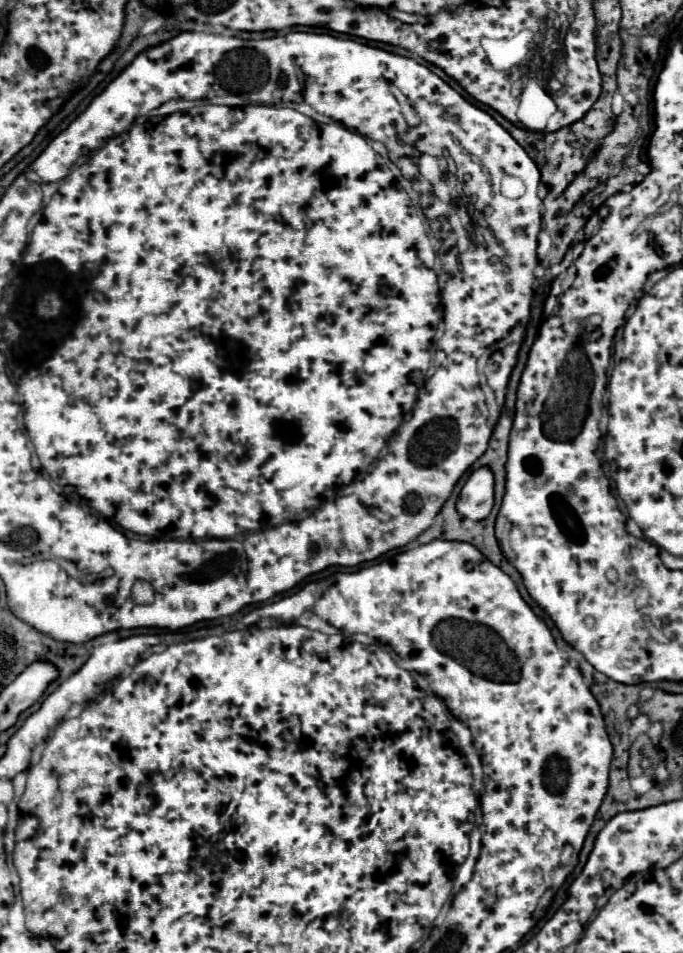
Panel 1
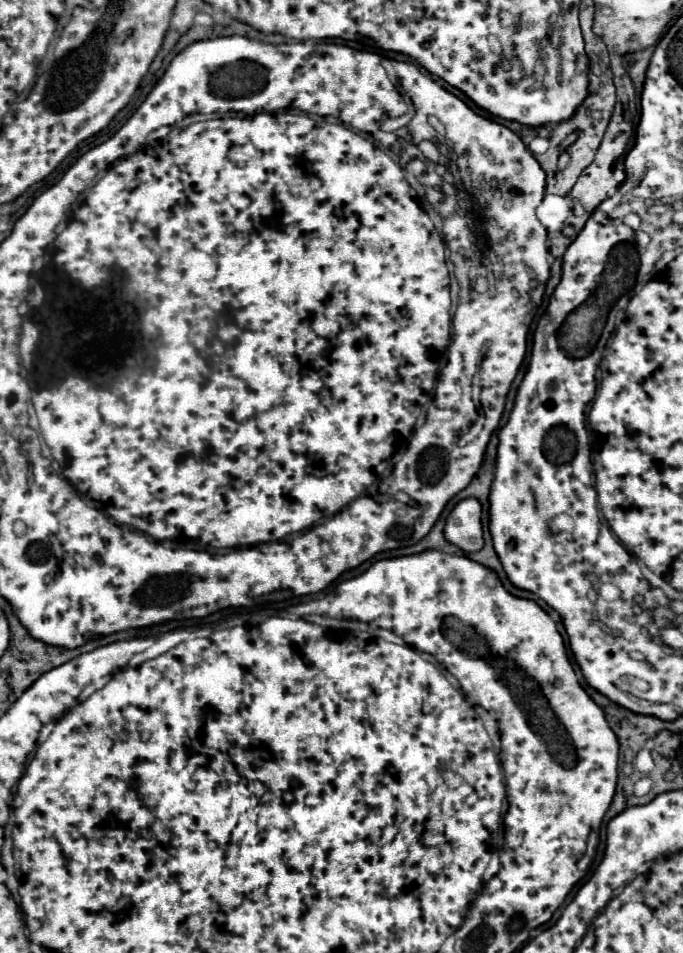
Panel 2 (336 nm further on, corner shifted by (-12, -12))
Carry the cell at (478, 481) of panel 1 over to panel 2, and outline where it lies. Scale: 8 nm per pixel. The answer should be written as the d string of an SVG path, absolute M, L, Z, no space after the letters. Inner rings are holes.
M476 499L460 501L446 517L446 525L444 525L446 541L460 547L464 553L480 551L484 545L480 515L482 515L482 507Z

